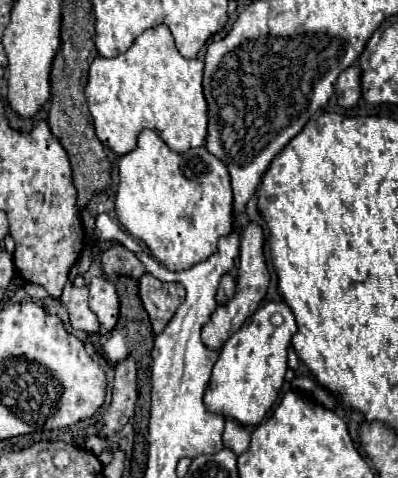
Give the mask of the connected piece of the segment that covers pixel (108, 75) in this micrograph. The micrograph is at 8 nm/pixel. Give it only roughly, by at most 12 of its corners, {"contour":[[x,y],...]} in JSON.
{"contour":[[167,25],[97,57],[85,97],[117,155],[203,147],[203,61]]}

